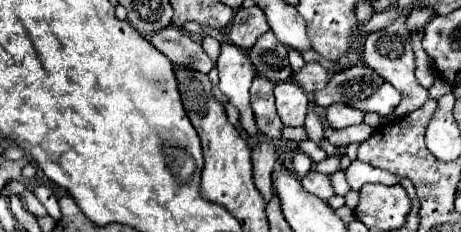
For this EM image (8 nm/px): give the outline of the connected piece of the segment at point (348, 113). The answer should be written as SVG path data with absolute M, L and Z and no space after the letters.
M330 105L328 111L326 111L326 121L330 123L330 127L334 129L344 129L344 127L350 127L350 125L358 125L362 123L364 119L364 113L354 109L354 107L348 107L348 105Z

